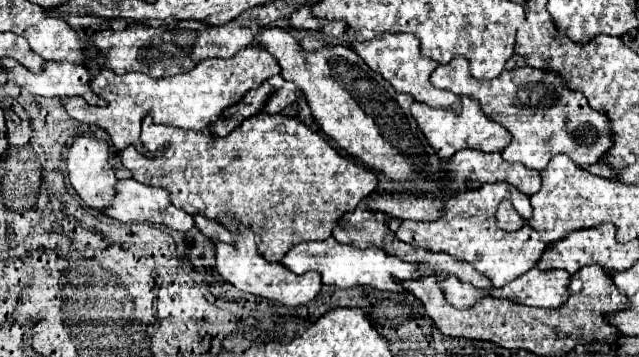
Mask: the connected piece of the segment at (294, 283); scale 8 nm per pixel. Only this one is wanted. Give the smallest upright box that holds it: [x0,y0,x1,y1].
[214,224,322,306]

